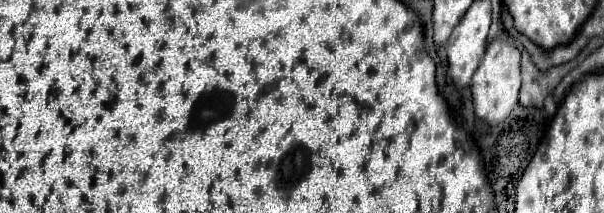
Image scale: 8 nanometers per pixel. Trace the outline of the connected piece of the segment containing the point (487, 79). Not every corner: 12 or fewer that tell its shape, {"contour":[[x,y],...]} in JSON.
{"contour":[[489,43],[471,81],[475,115],[509,117],[521,89],[521,53]]}

